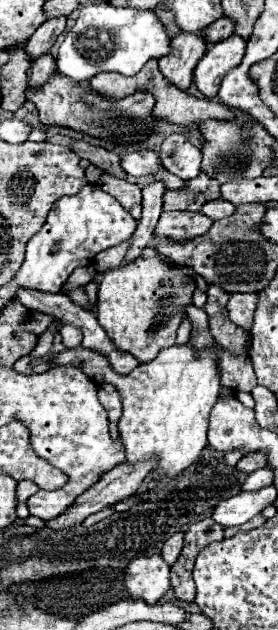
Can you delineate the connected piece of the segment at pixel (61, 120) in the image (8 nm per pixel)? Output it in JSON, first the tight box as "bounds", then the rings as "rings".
{"bounds":[26,72,156,144],"rings":[[[60,72],[48,78],[40,88],[26,88],[26,98],[32,100],[40,112],[40,122],[46,126],[64,126],[92,138],[106,140],[110,144],[140,144],[156,132],[156,120],[152,116],[154,96],[148,92],[136,92],[124,98],[106,98],[94,92],[86,82],[76,82]]]}

